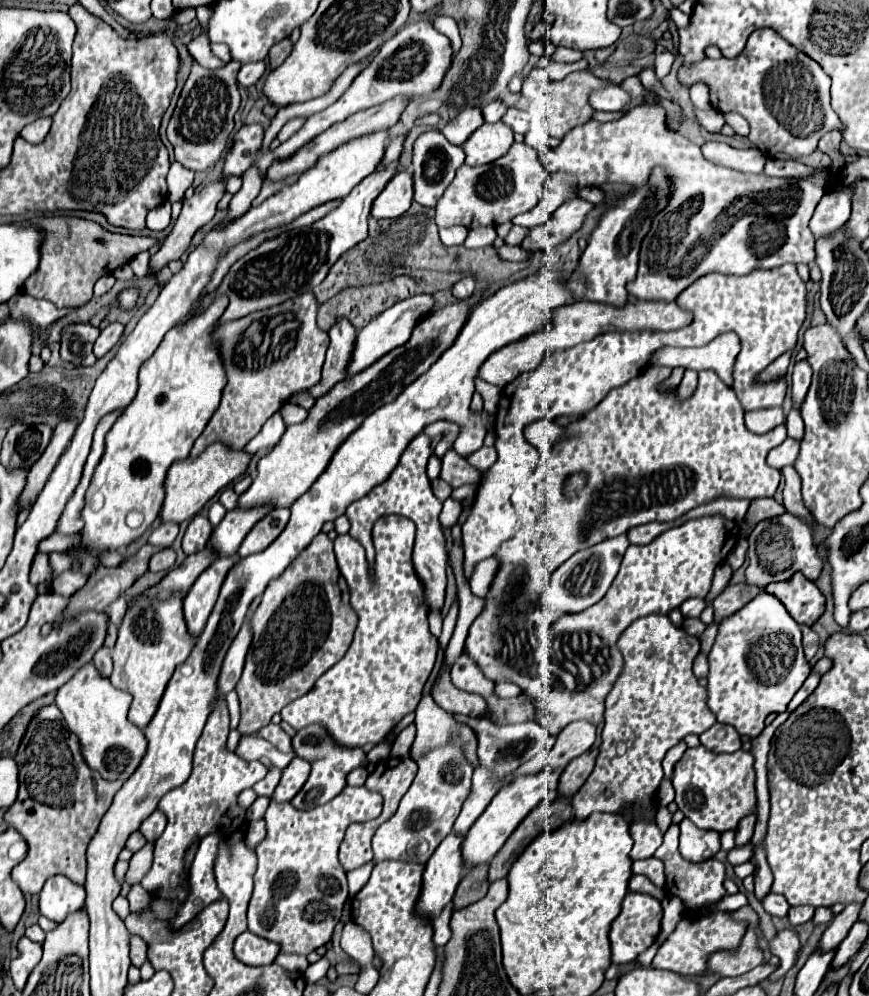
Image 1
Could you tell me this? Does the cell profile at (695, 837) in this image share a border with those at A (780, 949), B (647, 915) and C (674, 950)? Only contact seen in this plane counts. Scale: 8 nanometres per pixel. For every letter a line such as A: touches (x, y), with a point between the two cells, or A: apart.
A: apart
B: apart
C: touches (682, 855)

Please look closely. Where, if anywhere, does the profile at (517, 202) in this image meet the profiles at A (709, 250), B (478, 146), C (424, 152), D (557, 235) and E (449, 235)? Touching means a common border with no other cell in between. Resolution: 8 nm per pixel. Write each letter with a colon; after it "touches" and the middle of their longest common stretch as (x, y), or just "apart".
A: touches (526, 211)
B: touches (489, 162)
C: touches (447, 186)
D: apart
E: touches (455, 225)

